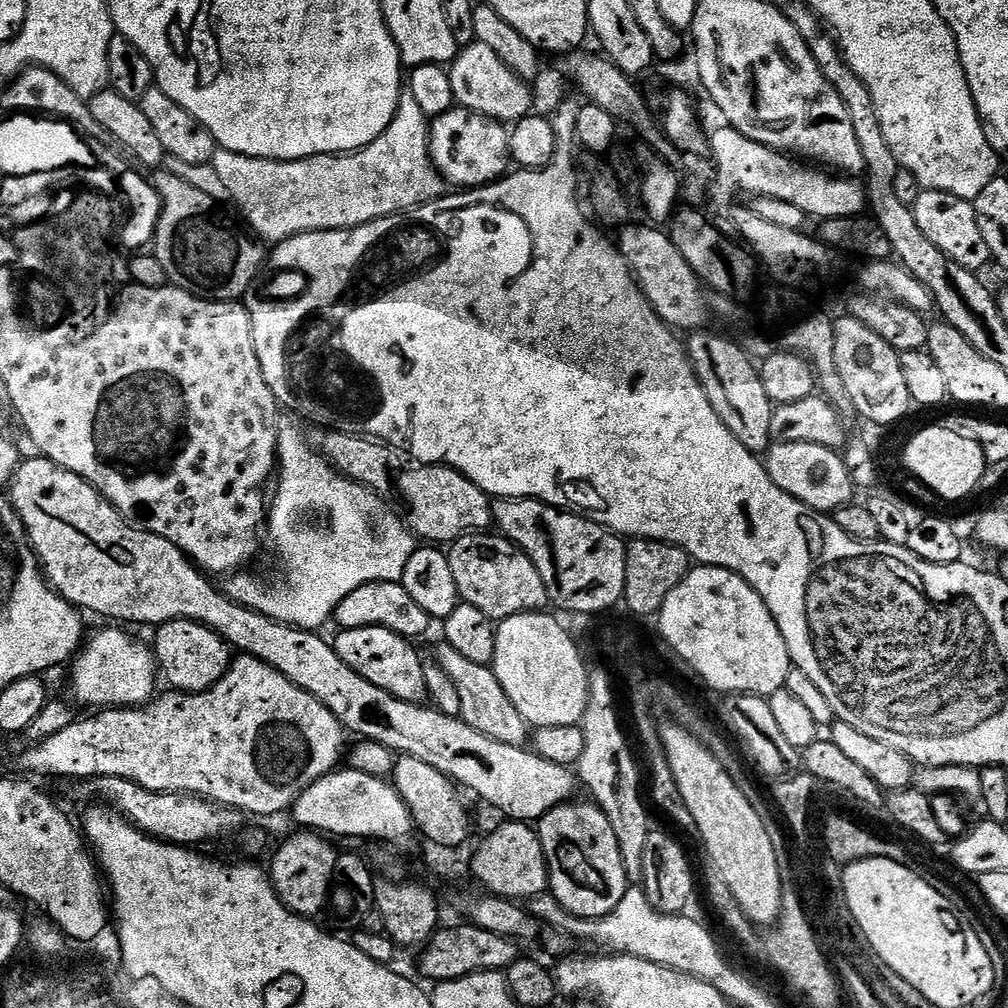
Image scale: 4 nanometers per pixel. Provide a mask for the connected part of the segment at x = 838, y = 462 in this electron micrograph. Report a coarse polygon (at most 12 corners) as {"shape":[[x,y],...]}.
{"shape":[[773,443],[774,486],[821,514],[853,499],[837,449]]}

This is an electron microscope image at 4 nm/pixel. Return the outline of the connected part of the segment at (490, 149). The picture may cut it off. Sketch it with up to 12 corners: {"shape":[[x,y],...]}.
{"shape":[[453,106],[431,117],[432,165],[482,188],[509,171],[509,129]]}

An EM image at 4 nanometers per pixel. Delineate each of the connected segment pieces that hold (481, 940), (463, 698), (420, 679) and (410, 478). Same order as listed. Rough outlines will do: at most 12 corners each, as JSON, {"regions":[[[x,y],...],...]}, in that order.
{"regions":[[[470,923],[433,933],[419,953],[431,982],[503,971],[519,945]],[[440,642],[435,663],[458,690],[461,720],[525,747],[530,725],[491,667]],[[385,628],[337,631],[337,654],[400,700],[425,699],[425,661]],[[448,465],[398,480],[419,539],[450,544],[493,523],[489,497]]]}

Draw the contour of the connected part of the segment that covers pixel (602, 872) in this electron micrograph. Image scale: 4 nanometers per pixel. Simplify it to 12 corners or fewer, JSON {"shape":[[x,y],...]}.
{"shape":[[595,803],[538,822],[550,892],[586,919],[630,887]]}

